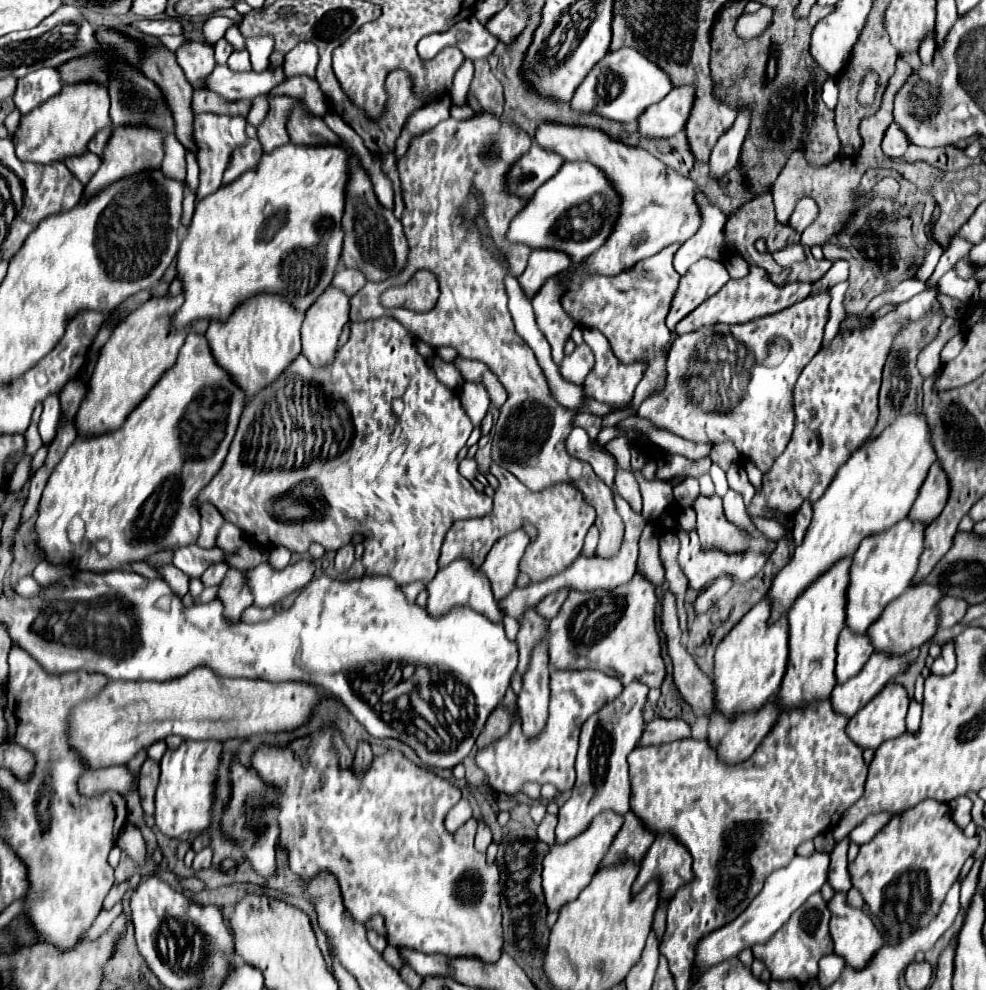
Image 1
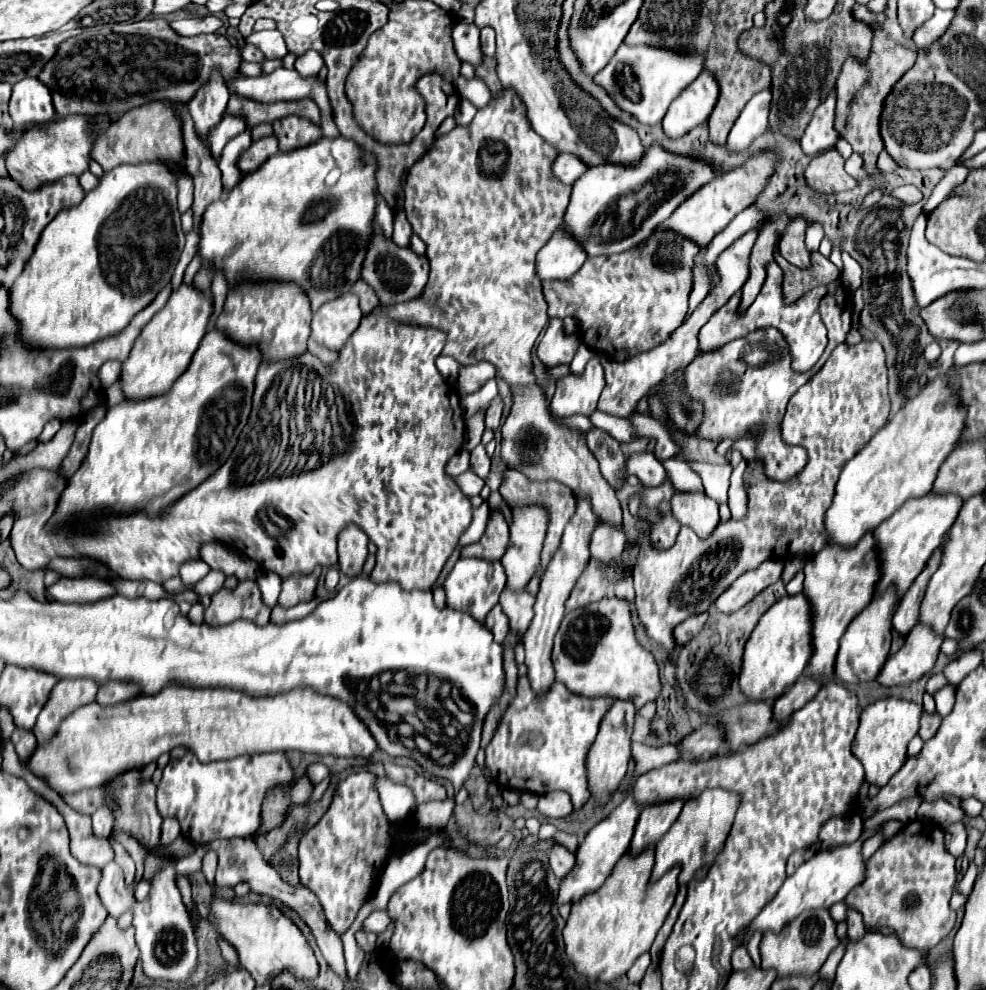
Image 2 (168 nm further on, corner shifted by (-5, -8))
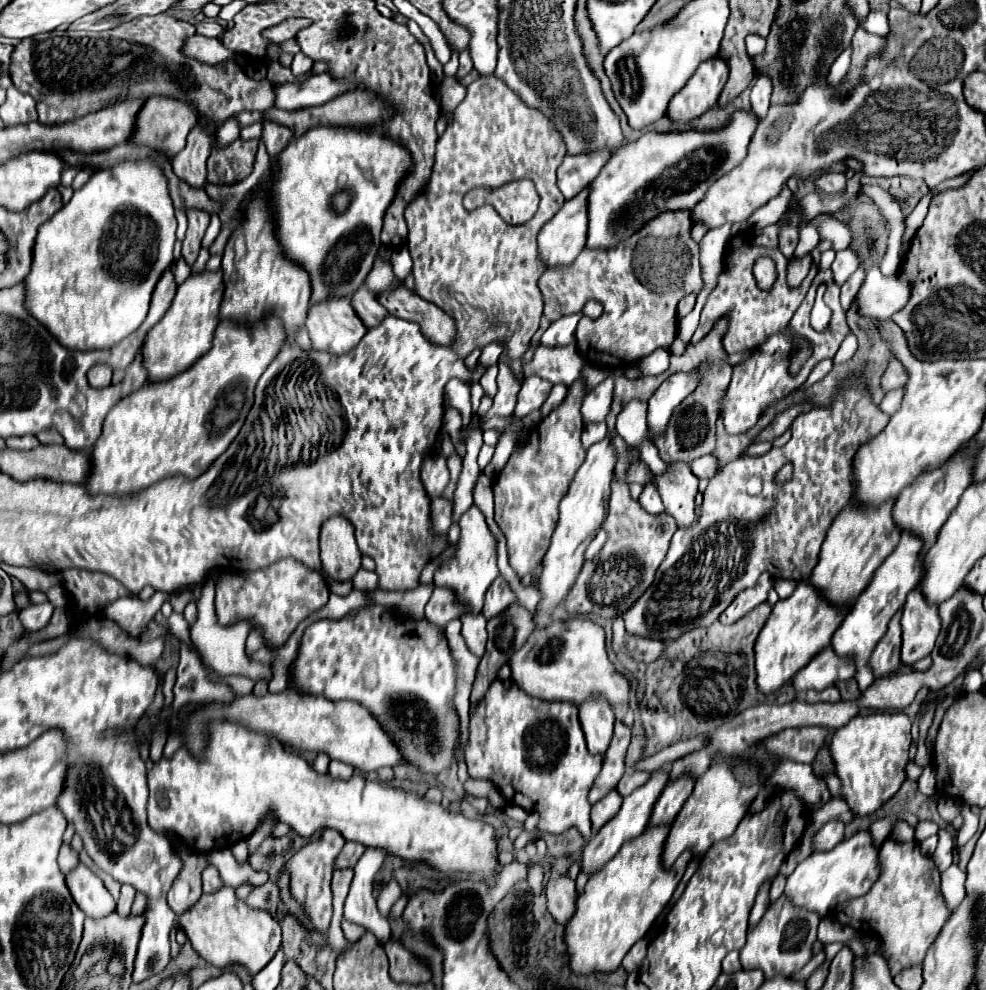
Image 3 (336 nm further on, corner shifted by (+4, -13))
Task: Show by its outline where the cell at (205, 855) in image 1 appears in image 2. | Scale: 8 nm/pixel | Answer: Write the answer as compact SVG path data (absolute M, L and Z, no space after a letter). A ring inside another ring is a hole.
M208 851L202 859L202 873L210 885L214 885L214 875L216 875L216 853Z

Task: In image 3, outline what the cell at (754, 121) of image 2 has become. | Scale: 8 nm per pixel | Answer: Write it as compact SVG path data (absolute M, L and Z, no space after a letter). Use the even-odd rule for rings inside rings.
M757 76L753 90L751 90L751 110L763 118L769 110L769 98L771 98L771 78L765 76Z

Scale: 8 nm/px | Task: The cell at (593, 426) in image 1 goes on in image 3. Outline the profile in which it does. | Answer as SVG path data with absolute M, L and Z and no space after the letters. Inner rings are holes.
M614 473L603 528L607 532L607 542L593 560L583 564L575 586L571 586L565 598L565 608L571 616L599 616L605 620L623 616L623 612L627 612L627 608L631 608L631 604L635 604L635 600L651 586L655 572L669 550L677 524L669 514L653 516L645 512L641 504L631 498L628 483L618 482Z

